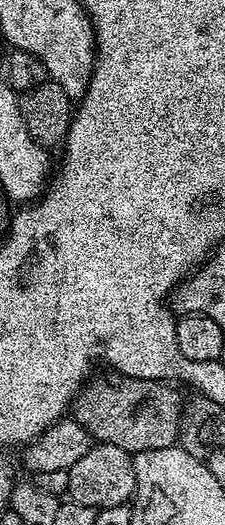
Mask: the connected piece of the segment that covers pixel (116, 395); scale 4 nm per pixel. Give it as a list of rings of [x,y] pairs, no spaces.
[[[110,375],[114,377],[98,377],[87,380],[86,384],[82,386],[82,389],[78,392],[77,397],[74,399],[72,406],[72,420],[76,423],[80,423],[80,427],[84,427],[90,432],[91,438],[95,442],[111,445],[112,447],[120,447],[125,453],[131,455],[139,453],[140,451],[152,451],[153,449],[163,449],[164,447],[172,447],[178,445],[178,431],[182,428],[182,414],[184,412],[184,397],[177,393],[175,386],[168,381],[145,381],[144,379],[136,379],[135,377],[123,377],[121,375]]]

